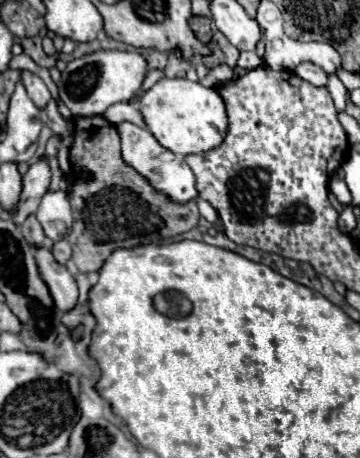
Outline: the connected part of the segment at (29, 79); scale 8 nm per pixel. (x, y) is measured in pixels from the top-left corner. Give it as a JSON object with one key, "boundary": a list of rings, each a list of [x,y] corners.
{"boundary":[[[22,71],[22,81],[24,81],[24,87],[26,87],[30,99],[34,101],[34,105],[38,109],[44,109],[48,105],[48,101],[50,101],[50,91],[44,85],[44,81],[38,75],[30,73],[30,71]]]}

